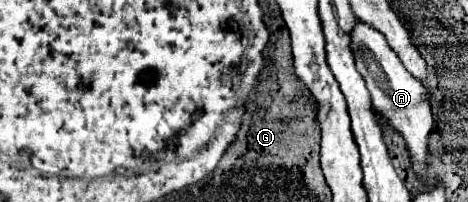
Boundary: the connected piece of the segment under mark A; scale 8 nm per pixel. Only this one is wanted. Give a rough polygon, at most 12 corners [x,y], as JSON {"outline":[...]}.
{"outline":[[357,20],[351,48],[373,108],[407,142],[427,186],[431,104],[383,34]]}

